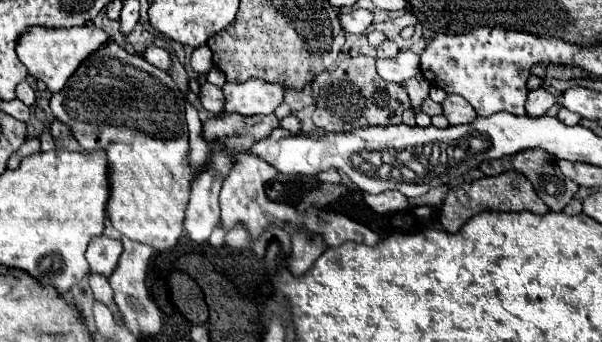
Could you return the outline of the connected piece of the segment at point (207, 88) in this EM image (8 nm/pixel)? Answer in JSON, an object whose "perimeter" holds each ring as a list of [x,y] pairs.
{"perimeter":[[[205,81],[201,87],[199,87],[199,101],[201,105],[211,111],[213,115],[217,115],[223,107],[223,91],[215,85],[211,85],[209,81]]]}

